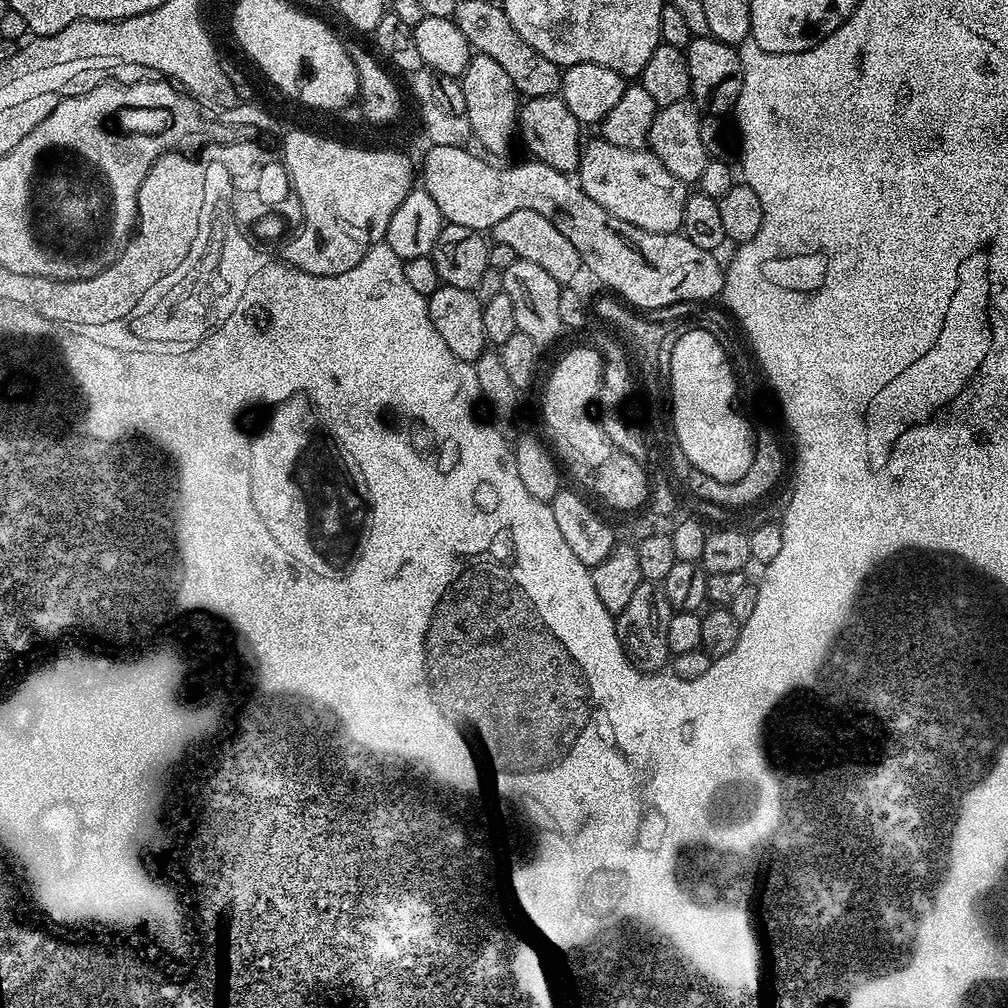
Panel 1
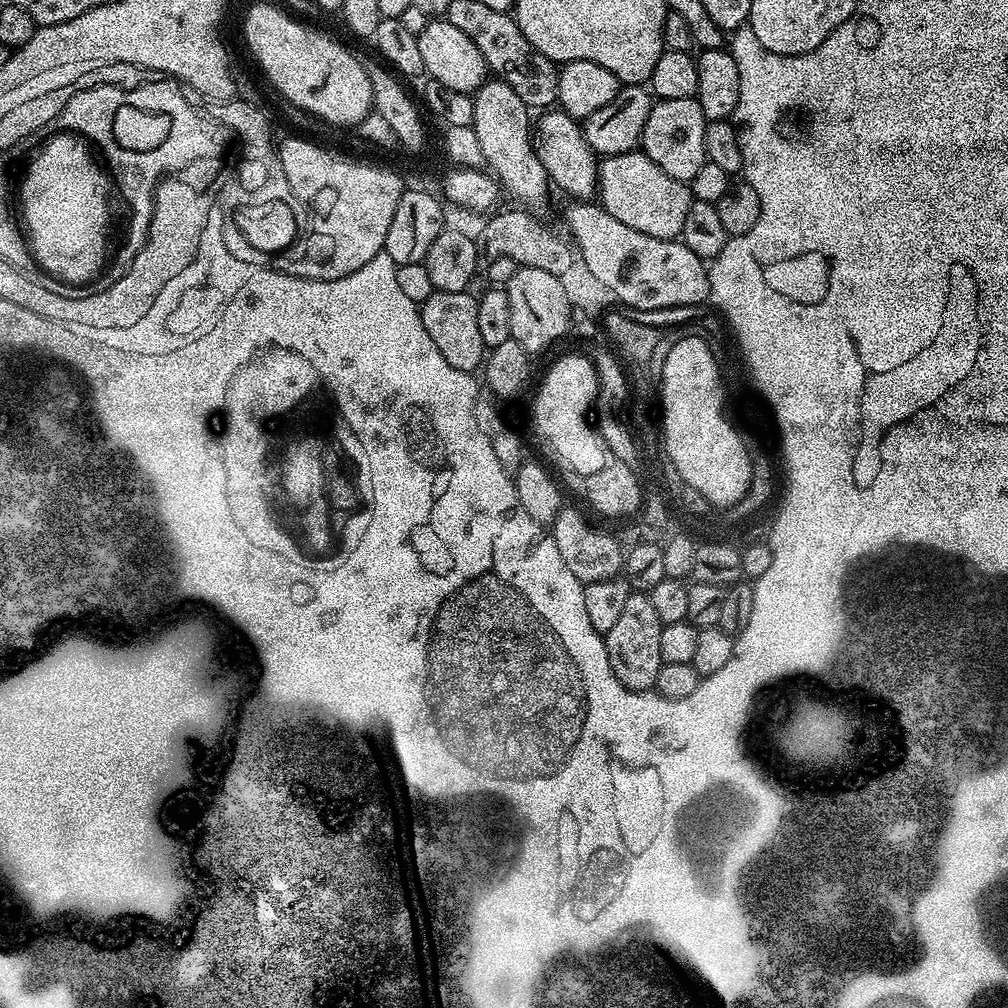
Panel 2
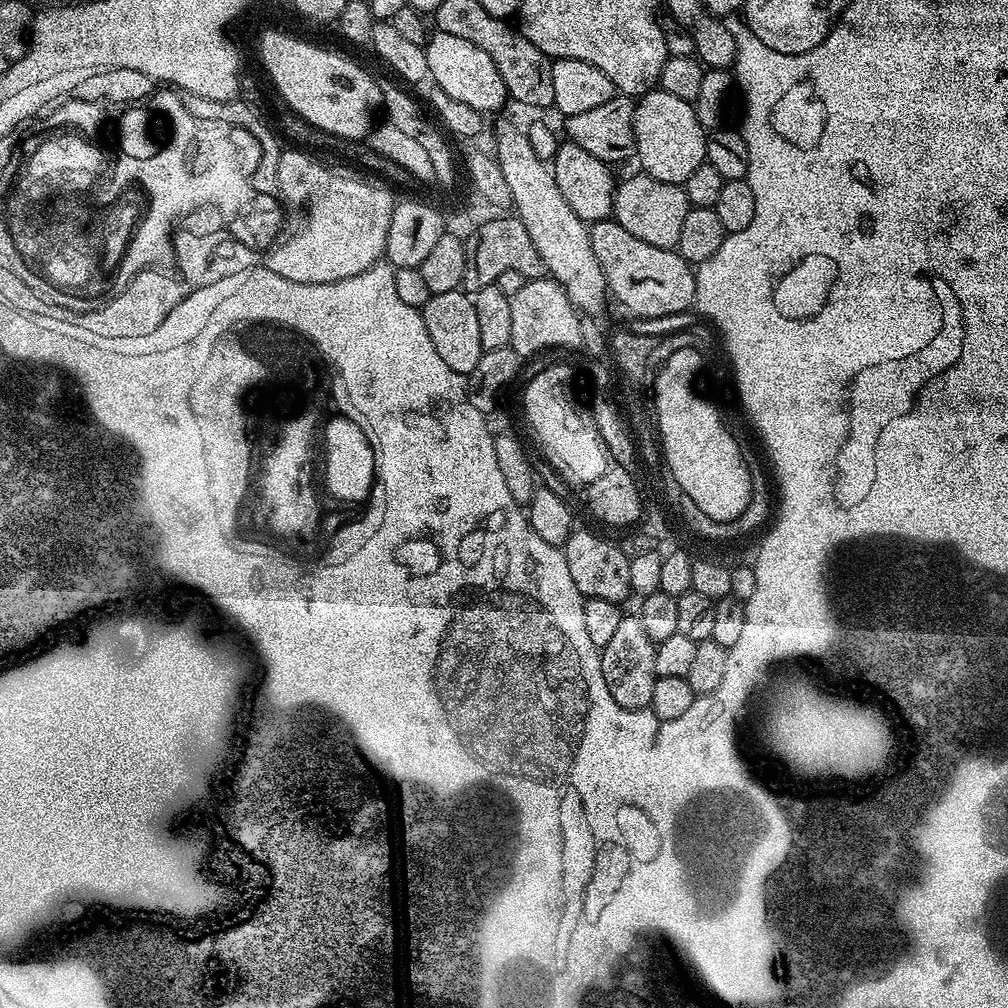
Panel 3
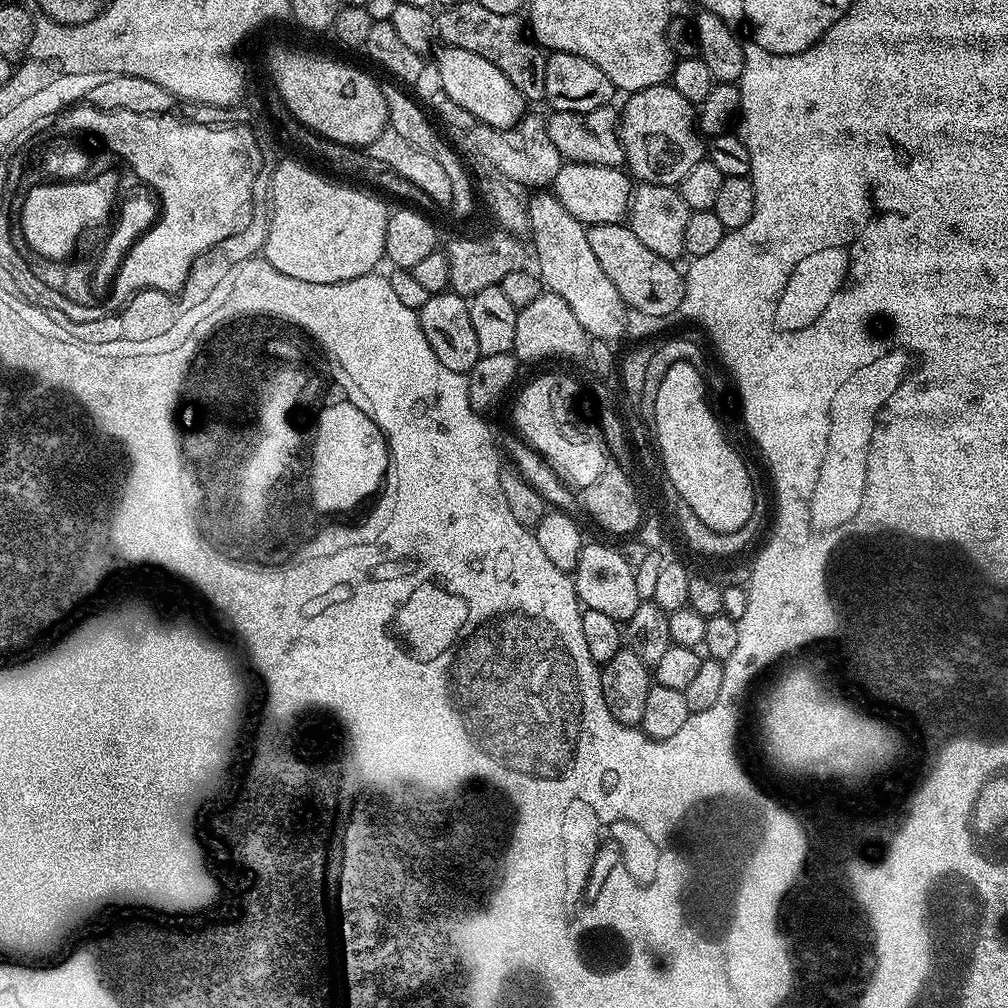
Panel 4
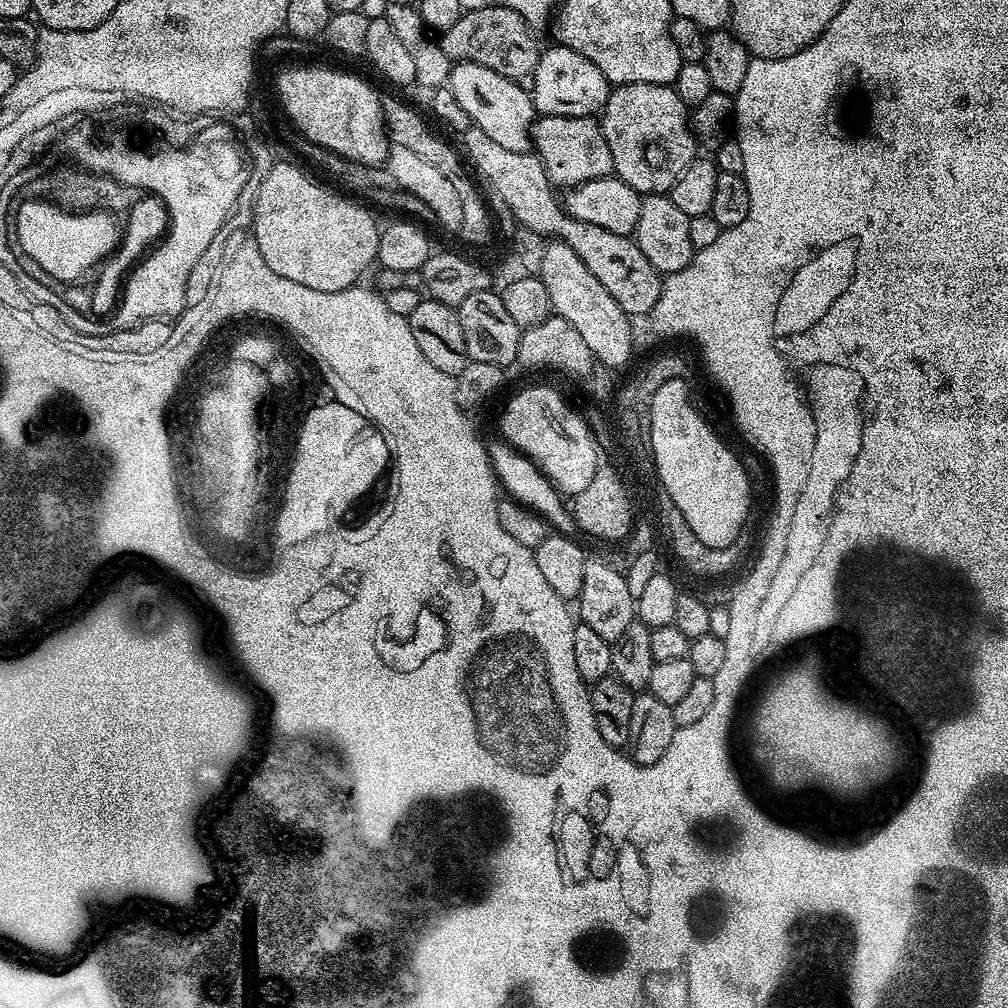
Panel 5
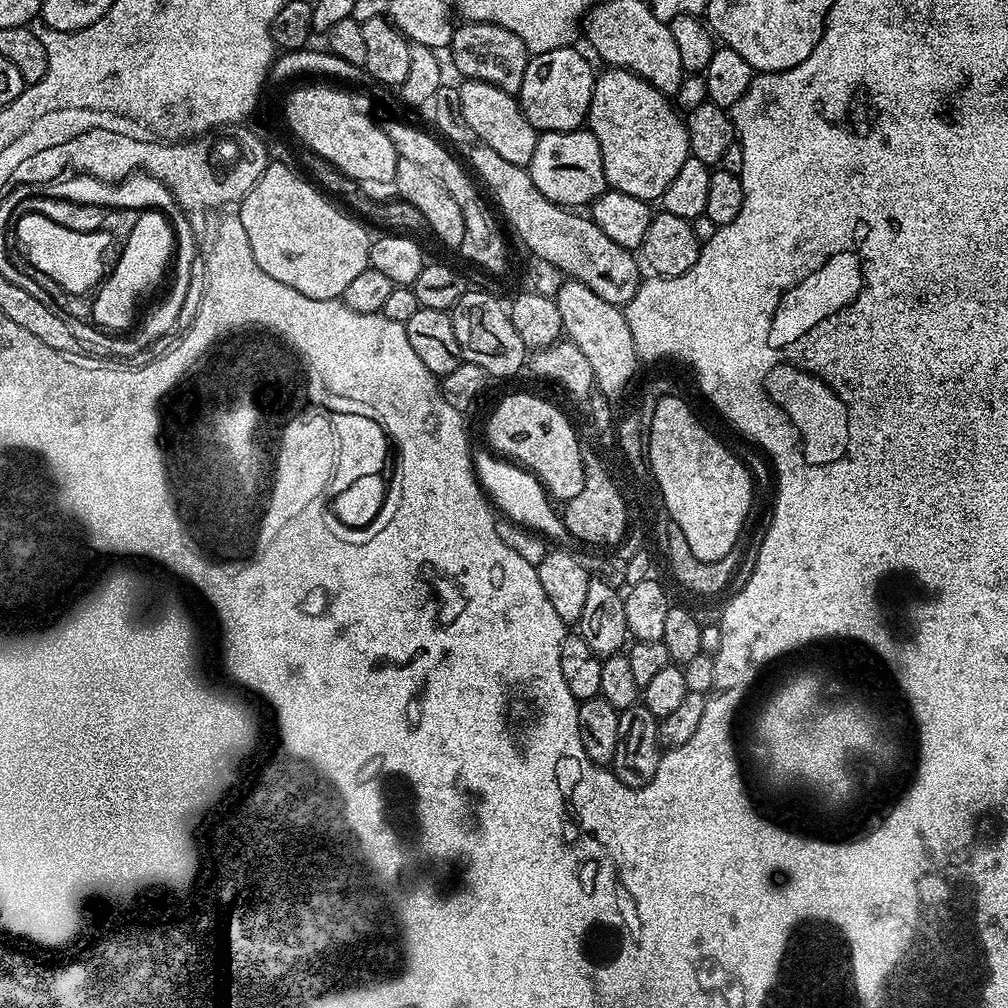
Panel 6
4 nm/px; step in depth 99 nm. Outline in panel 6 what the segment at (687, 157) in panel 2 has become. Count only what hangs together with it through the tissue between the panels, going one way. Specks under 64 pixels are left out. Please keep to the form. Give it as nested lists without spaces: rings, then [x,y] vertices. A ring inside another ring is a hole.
[[[605,67],[596,77],[586,127],[598,138],[608,188],[649,202],[659,201],[690,155],[688,129],[673,101],[625,68]]]

